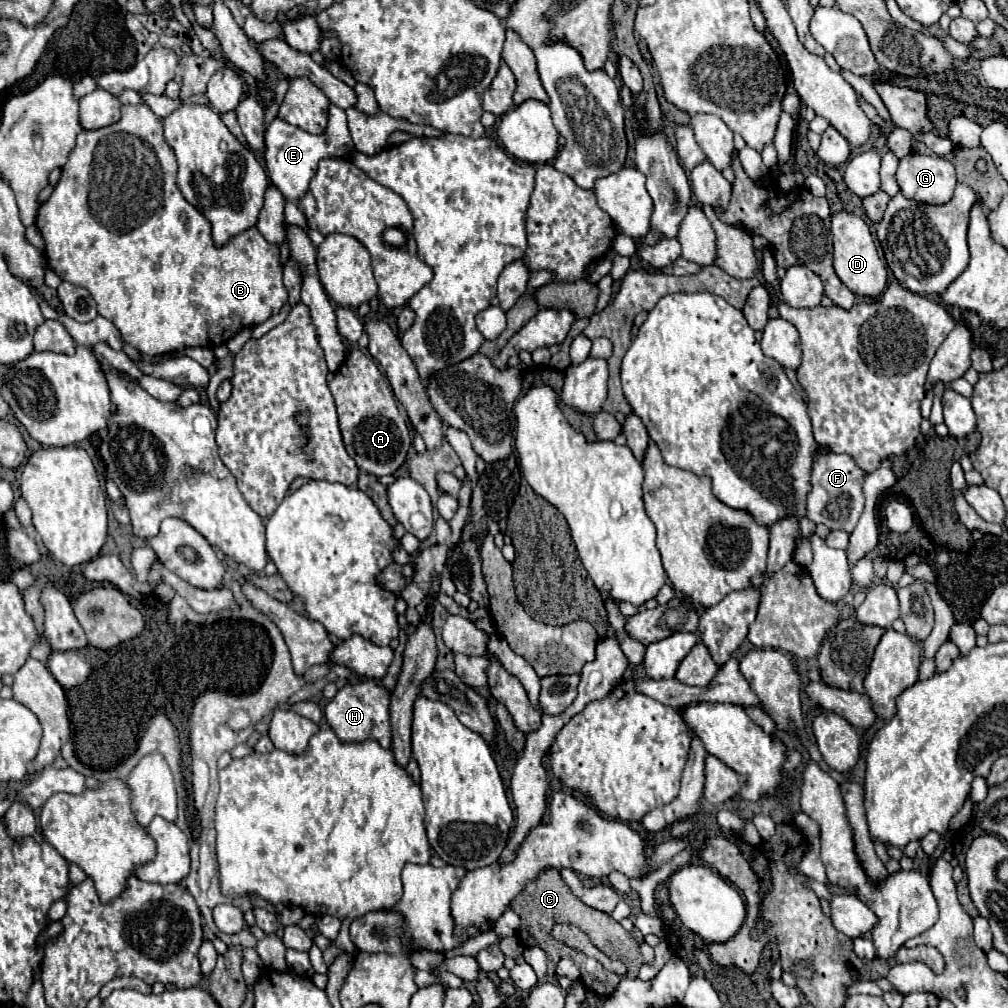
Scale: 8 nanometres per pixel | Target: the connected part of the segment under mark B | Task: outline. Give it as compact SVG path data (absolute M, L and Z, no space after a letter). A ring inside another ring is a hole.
M125 104L125 106L121 106L121 120L117 124L111 124L111 126L99 128L99 130L83 130L77 136L77 144L71 150L67 164L63 166L61 180L57 182L53 194L39 206L37 220L35 220L35 226L39 228L39 232L45 240L47 266L51 266L61 280L65 278L67 282L71 282L75 286L87 288L97 302L99 314L117 326L117 330L121 332L123 340L129 346L137 348L139 352L143 352L147 356L163 356L163 354L171 354L175 350L185 350L189 346L217 348L217 346L225 344L231 336L235 336L241 328L265 322L267 318L277 314L283 308L283 304L287 302L287 290L281 282L283 274L281 274L281 264L279 264L279 246L269 244L259 234L257 228L249 228L247 232L231 238L223 248L215 248L215 244L211 240L211 224L205 220L205 216L201 212L197 212L183 198L183 194L177 188L175 176L177 176L177 160L175 160L173 150L167 146L167 142L163 138L163 122L159 120L159 116L155 116L151 112L151 108L145 104Z

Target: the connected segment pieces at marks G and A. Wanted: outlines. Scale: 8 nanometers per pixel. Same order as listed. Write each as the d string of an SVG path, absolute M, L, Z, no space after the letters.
M907 154L899 160L897 184L907 200L923 204L947 204L953 198L955 168L941 156Z
M351 350L335 372L333 382L329 382L329 388L335 398L347 454L355 460L357 468L373 476L393 474L407 458L411 432L405 418L399 414L389 380L379 372L377 364L369 356L361 350Z

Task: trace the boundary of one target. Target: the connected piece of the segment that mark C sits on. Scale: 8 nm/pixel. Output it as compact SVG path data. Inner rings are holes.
M547 868L543 872L539 872L539 876L535 880L531 880L523 892L519 892L519 896L515 896L515 900L509 904L509 908L513 912L519 914L521 918L521 926L519 926L519 942L529 948L529 946L541 946L551 958L559 958L561 952L561 944L555 942L549 936L549 930L559 922L559 924L573 924L577 926L581 932L585 932L591 942L605 952L611 960L621 960L623 964L627 964L629 968L629 978L637 978L639 968L643 966L643 958L639 954L639 944L633 940L633 936L621 928L619 922L615 922L609 914L595 910L591 906L587 906L585 902L581 902L571 888L561 880L559 870L555 868Z

